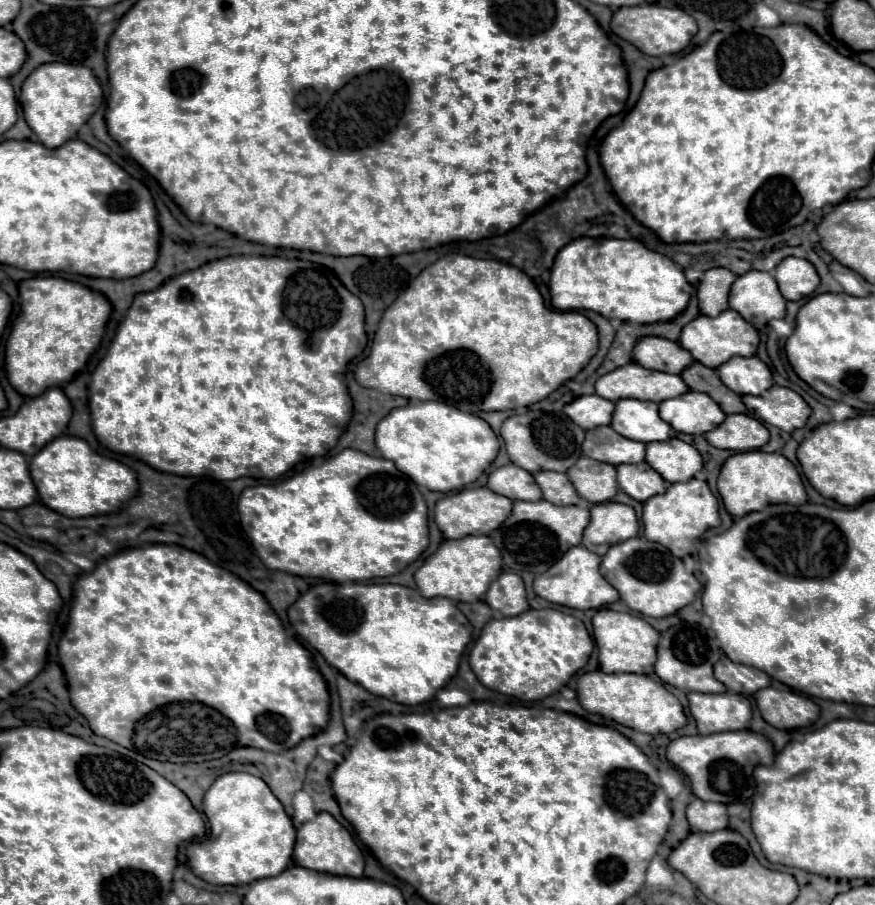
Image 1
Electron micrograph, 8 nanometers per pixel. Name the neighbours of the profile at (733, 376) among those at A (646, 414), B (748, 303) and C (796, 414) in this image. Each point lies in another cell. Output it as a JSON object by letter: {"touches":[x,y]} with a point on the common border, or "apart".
{"A":"apart","B":"apart","C":{"touches":[759,394]}}

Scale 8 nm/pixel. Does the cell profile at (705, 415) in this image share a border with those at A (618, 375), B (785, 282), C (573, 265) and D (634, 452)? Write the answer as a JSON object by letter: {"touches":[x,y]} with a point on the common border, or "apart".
{"A":{"touches":[673,397]},"B":"apart","C":"apart","D":"apart"}

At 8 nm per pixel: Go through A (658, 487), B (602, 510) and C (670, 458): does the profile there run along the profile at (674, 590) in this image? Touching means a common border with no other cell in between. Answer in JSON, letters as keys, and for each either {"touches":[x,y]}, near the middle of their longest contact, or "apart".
{"A":"apart","B":{"touches":[618,543]},"C":"apart"}

